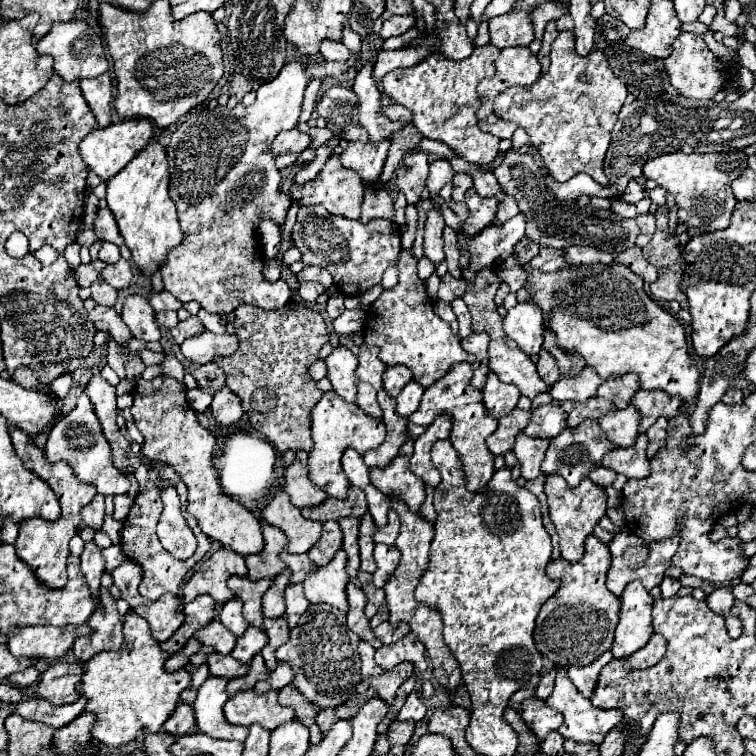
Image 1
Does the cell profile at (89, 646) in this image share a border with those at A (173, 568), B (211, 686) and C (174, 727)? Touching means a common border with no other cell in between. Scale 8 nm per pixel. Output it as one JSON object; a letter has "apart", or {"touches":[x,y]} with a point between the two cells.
{"A":"apart","B":"apart","C":"apart"}

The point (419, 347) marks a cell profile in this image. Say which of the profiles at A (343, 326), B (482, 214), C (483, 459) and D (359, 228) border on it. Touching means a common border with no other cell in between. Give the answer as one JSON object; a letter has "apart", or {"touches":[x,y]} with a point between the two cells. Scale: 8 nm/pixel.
{"A":{"touches":[365,321]},"B":"apart","C":{"touches":[447,371]},"D":{"touches":[398,256]}}

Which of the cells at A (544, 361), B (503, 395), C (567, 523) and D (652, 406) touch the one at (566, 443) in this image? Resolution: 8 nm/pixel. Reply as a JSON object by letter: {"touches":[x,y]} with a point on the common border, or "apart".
{"A":"apart","B":"apart","C":{"touches":[565,480]},"D":"apart"}

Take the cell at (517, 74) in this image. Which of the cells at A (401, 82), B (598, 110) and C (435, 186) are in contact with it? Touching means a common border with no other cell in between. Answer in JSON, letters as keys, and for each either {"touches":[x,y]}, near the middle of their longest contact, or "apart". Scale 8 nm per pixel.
{"A":{"touches":[480,81]},"B":{"touches":[513,86]},"C":"apart"}

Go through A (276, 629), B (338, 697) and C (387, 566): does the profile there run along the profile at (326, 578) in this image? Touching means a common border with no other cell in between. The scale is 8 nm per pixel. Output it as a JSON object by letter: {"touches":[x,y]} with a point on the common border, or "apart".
{"A":"apart","B":{"touches":[330,604]},"C":"apart"}

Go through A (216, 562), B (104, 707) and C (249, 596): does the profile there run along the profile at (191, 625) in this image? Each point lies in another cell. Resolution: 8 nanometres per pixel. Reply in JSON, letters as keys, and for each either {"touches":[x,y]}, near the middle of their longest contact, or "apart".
{"A":{"touches":[200,595]},"B":{"touches":[162,649]},"C":"apart"}

